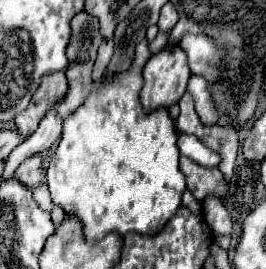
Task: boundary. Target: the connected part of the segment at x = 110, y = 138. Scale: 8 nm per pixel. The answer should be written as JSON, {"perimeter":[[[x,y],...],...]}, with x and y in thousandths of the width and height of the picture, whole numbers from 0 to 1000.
{"perimeter":[[[541,145],[511,175],[504,242],[466,279],[398,279],[398,294],[353,301],[353,331],[331,346],[331,368],[301,405],[286,405],[248,450],[233,517],[218,532],[211,576],[188,599],[173,636],[180,703],[203,762],[241,777],[241,792],[278,799],[308,829],[308,866],[331,903],[383,888],[398,866],[534,866],[579,874],[594,866],[662,792],[684,755],[684,717],[699,703],[692,651],[669,621],[662,569],[662,480],[654,450],[632,428],[632,405],[594,405],[571,420],[541,420],[519,353],[534,331],[534,249],[564,212],[556,152]]]}

